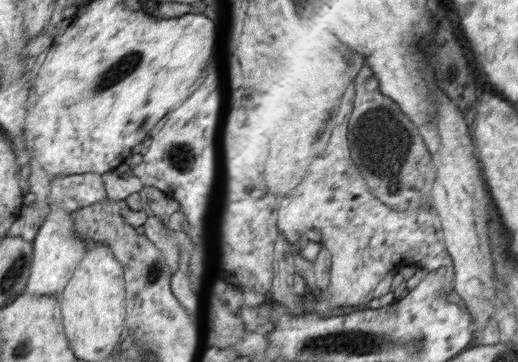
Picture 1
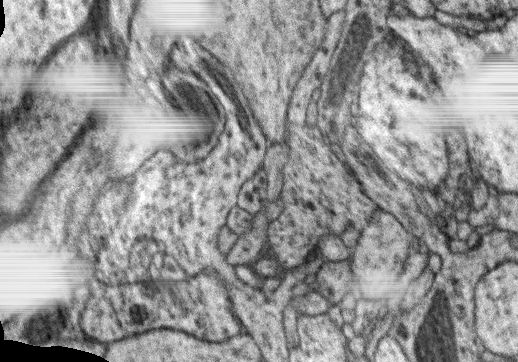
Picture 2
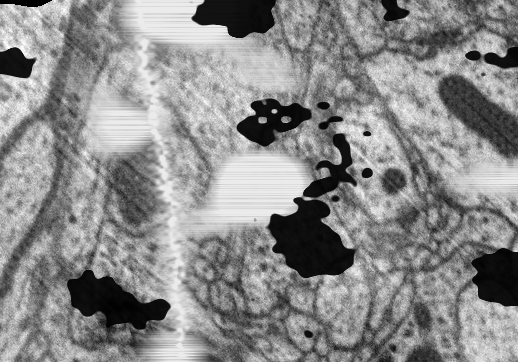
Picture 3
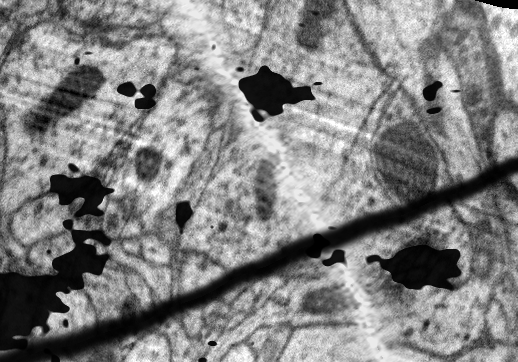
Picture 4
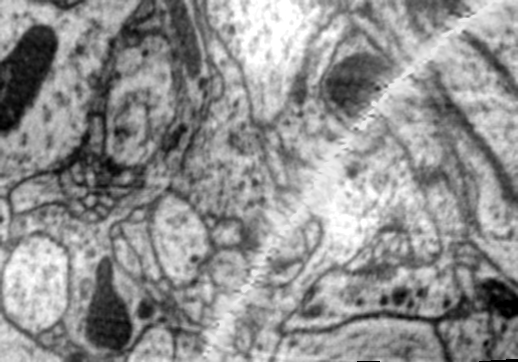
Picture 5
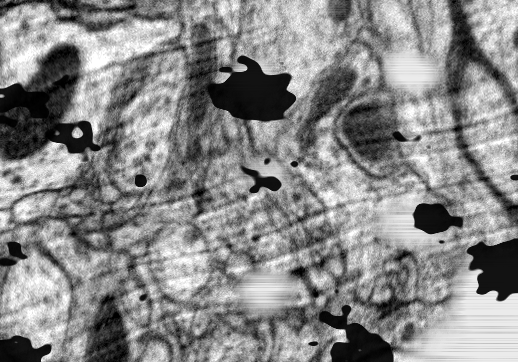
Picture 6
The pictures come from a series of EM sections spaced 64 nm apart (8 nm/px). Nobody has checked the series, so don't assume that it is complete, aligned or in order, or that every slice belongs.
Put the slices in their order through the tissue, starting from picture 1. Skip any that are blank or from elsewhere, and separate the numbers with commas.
1, 4, 3, 5, 2, 6

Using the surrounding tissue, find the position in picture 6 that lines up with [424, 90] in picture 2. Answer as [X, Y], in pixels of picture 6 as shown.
[134, 102]

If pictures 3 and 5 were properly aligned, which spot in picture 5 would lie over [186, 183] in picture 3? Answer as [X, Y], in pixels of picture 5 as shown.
[318, 113]

